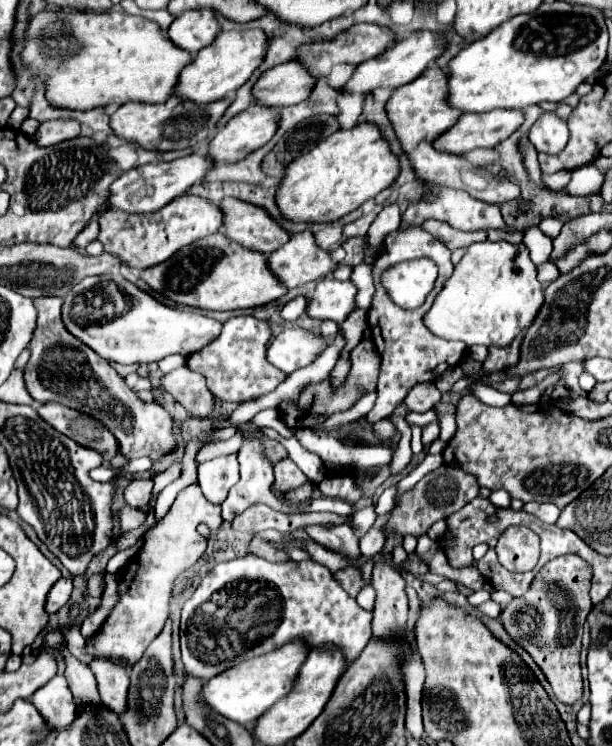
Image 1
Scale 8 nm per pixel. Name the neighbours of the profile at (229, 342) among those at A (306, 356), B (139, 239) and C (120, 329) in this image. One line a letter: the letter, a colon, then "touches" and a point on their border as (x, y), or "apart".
A: touches (270, 360)
B: apart
C: touches (208, 343)

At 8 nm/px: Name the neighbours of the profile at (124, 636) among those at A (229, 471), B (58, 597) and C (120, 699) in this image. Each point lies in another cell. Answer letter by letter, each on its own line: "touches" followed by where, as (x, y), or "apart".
A: touches (206, 496)
B: apart
C: touches (111, 663)

